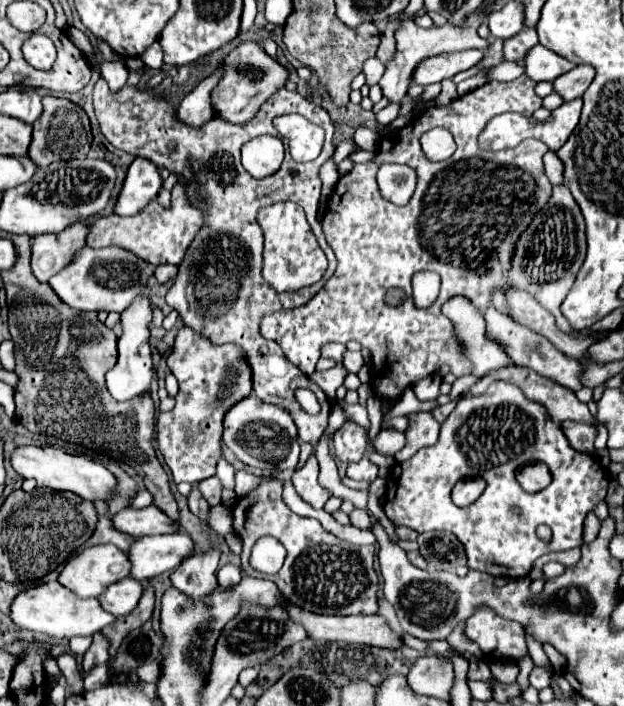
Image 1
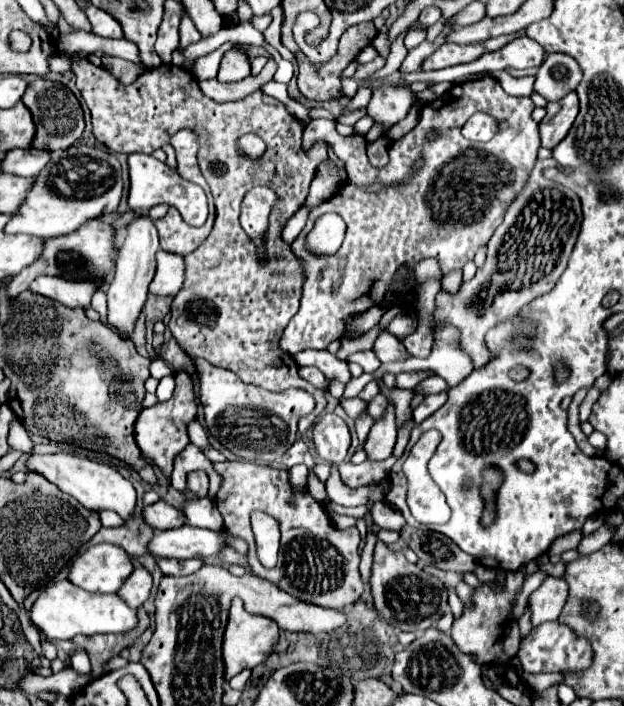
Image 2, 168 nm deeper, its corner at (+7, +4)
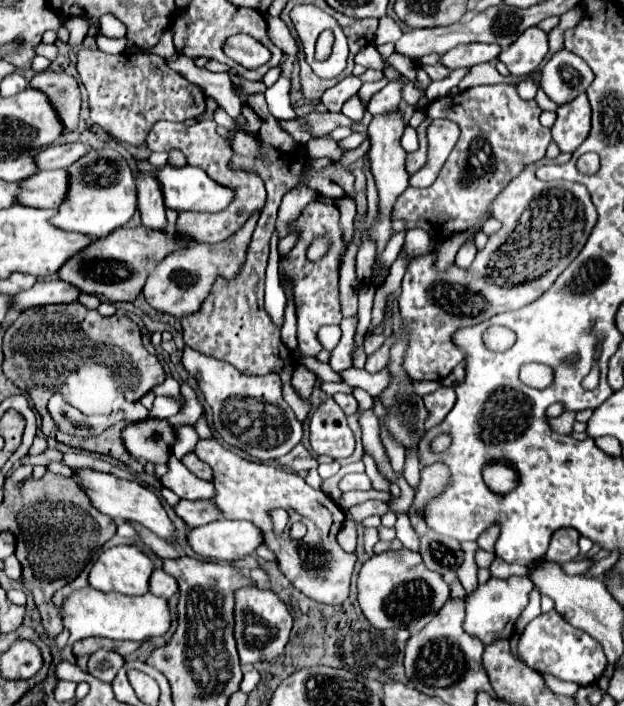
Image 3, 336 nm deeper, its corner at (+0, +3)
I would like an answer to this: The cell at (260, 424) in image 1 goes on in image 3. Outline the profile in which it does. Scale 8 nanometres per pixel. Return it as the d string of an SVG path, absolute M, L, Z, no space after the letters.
M184 348L182 364L198 380L198 386L204 392L204 398L214 412L214 428L226 444L248 452L256 460L266 462L266 460L276 460L276 458L288 454L300 442L302 424L296 420L292 408L288 408L288 404L284 404L282 382L280 382L280 376L276 376L274 372L268 376L244 376L242 372L232 368L232 364L224 364L222 360L204 356L202 352L196 352L192 348Z

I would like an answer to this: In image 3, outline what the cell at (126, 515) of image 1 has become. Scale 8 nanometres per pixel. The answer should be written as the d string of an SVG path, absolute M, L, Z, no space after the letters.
M180 500L174 506L178 518L182 518L190 528L204 526L216 518L220 518L220 510L212 508L212 504L192 504L190 500Z

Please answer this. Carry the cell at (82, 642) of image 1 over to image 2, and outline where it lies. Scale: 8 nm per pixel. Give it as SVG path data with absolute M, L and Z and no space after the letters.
M77 649L71 655L71 667L81 675L91 675L91 663L89 663L89 657L87 657L87 653L83 649Z

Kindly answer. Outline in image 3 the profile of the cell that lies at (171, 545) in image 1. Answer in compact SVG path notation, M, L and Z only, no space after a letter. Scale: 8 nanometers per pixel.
M218 518L206 526L188 530L186 542L202 558L234 562L252 554L262 544L262 536L252 522Z

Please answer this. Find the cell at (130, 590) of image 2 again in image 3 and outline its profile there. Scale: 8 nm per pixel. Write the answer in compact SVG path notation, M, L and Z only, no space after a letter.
M156 568L150 576L150 584L148 584L148 592L160 598L170 598L172 594L178 592L178 584L172 576L168 576L162 568Z

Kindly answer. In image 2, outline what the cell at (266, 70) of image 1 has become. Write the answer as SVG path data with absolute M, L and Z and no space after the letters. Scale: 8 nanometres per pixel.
M227 51L221 59L217 79L219 81L239 81L239 79L245 79L249 73L251 73L249 57L239 51Z

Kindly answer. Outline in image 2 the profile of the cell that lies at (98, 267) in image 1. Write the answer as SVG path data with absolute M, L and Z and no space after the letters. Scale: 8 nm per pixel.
M37 277L29 287L33 293L39 293L47 299L59 301L65 307L89 307L91 295L97 291L97 285L91 281L65 281L61 277Z

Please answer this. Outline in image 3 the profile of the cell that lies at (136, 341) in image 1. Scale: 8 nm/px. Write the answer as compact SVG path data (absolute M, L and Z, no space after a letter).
M140 176L136 180L138 186L138 210L140 210L140 220L144 228L156 230L156 232L166 232L166 216L164 216L164 200L160 196L160 186L152 176Z

